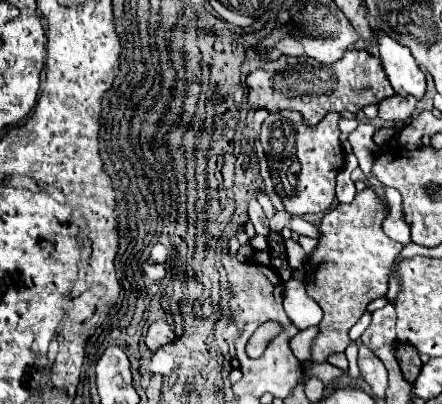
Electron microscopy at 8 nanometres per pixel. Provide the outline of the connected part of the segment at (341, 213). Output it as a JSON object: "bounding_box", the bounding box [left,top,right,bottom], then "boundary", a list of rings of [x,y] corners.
{"bounding_box":[306,188,402,362],"boundary":[[[364,188],[356,194],[356,198],[350,204],[338,204],[330,212],[324,214],[320,222],[322,238],[318,240],[316,252],[306,260],[306,274],[308,274],[308,288],[306,294],[318,302],[318,306],[324,310],[324,318],[318,324],[318,336],[312,344],[312,362],[326,362],[330,354],[344,352],[348,346],[348,330],[360,320],[360,316],[366,312],[366,306],[378,298],[384,296],[388,290],[388,274],[394,258],[400,254],[402,244],[388,238],[384,234],[382,223],[388,215],[388,207],[385,198],[376,196],[372,190]]]}

